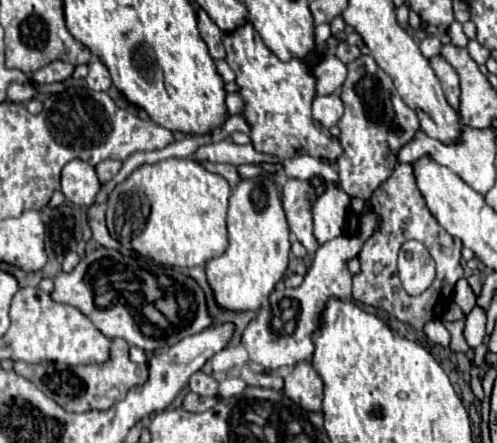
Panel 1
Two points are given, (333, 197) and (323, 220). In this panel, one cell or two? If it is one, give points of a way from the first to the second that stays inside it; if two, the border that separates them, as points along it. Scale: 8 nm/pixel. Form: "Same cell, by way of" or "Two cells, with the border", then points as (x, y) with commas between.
Same cell, by way of (329, 208)

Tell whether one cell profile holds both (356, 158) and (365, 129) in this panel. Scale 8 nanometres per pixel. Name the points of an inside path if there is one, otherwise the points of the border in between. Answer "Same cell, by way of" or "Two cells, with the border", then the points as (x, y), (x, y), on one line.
Same cell, by way of (361, 144)

